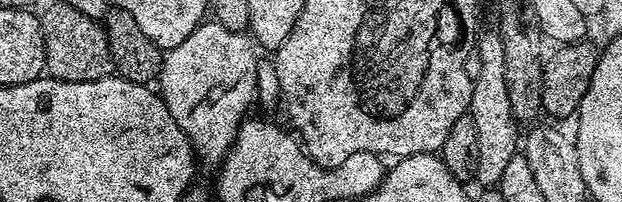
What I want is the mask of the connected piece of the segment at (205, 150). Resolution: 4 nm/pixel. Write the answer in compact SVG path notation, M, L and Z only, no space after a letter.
M206 19L179 47L164 54L159 92L167 111L171 111L171 119L179 123L193 144L200 164L202 161L205 165L220 166L236 139L237 130L246 120L257 91L259 53L256 52L254 42L244 32L223 27L215 19Z

